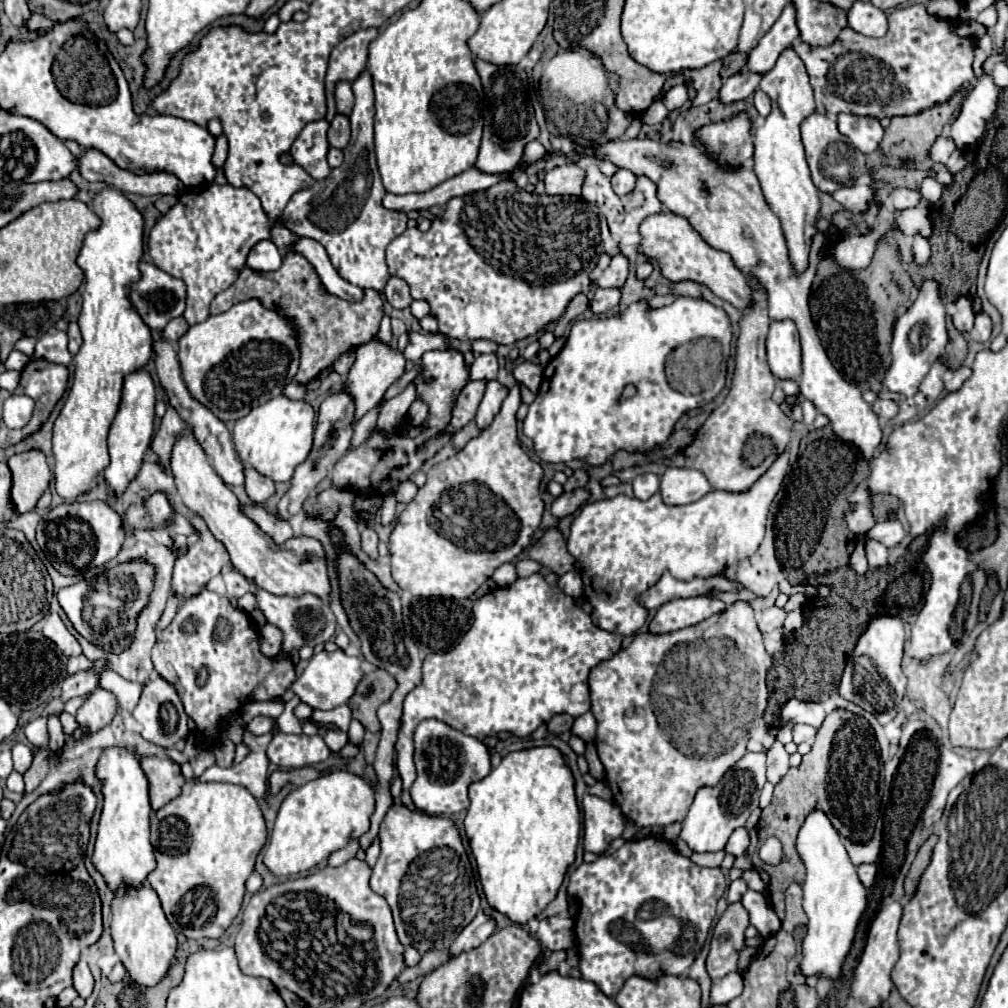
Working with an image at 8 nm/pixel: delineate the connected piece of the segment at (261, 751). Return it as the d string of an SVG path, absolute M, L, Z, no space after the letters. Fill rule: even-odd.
M275 726L271 732L253 738L253 734L245 732L243 734L243 744L247 744L251 748L249 756L237 764L237 766L229 766L229 768L221 768L221 766L211 766L207 768L197 780L199 782L229 782L229 784L243 784L247 790L251 790L251 794L255 798L261 798L267 792L267 756L265 756L265 748L271 742L271 738L279 732L279 726Z

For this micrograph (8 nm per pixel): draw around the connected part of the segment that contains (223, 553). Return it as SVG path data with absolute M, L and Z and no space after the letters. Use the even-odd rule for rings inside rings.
M199 516L191 520L191 524L199 530L199 542L189 546L189 552L175 562L171 594L177 600L189 600L207 588L207 582L221 572L221 568L229 562L229 554L221 542L209 534L207 526Z

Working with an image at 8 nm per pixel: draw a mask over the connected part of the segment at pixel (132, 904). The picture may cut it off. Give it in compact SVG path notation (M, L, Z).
M143 886L141 890L121 888L113 894L111 910L113 910L111 936L113 936L115 952L121 956L121 962L127 968L129 978L143 988L155 986L169 974L177 950L175 932L161 910L155 890L151 886Z

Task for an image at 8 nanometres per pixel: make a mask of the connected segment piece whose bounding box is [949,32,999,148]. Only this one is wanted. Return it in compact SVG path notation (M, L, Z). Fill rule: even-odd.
M987 32L987 34L983 34L981 38L975 40L975 60L973 60L975 88L973 88L973 90L969 92L969 96L965 98L963 108L961 108L959 116L953 120L951 130L949 130L951 138L955 140L955 144L957 144L959 148L963 148L967 142L975 142L977 138L981 138L983 132L985 132L985 126L987 126L991 120L995 120L995 116L997 116L997 108L999 108L999 88L995 86L993 76L983 70L983 62L985 62L991 54L993 54L993 40L991 40L991 34Z

